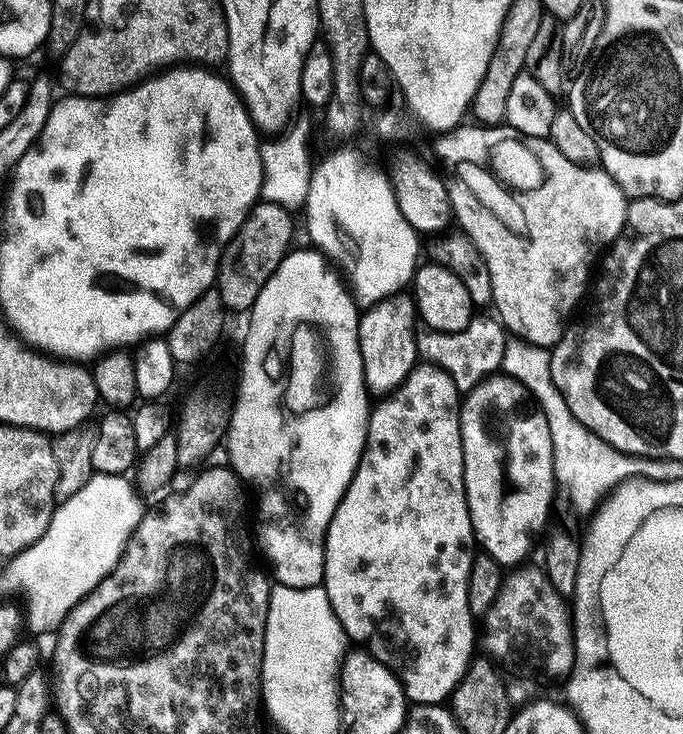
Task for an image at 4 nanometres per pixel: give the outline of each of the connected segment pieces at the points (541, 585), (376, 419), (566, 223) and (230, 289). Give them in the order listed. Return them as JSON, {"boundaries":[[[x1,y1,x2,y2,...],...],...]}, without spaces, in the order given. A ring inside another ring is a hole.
{"boundaries":[[[516,566,504,577,504,585,482,618,482,648,497,665,509,668,520,676,541,676,544,680,560,680,571,676,576,664,576,642,572,639,572,617,565,597,554,590,543,567]],[[427,362,417,363,412,372,404,379,399,388,395,392,385,395,380,405,373,407,368,413,368,437,364,443,364,453,360,455,360,461,356,467,354,478,350,482,350,486,346,490,346,494,342,498,342,502,334,510,334,518,330,522,327,534,324,535,324,582,322,587,326,590,326,594,330,598,330,606,334,610,334,614,338,618,338,622,344,628,344,635,349,641,357,640,357,645,363,646,367,651,372,653,372,657,378,662,382,662,387,668,391,668,395,672,400,684,404,687,404,695,412,704,444,704,451,697,452,691,458,687,460,680,468,673,468,665,474,659,472,647,478,644,478,628,474,623,474,617,470,610,470,602,468,601,468,579,470,578,470,566,472,565,472,557,474,555,474,537,472,535,472,523,470,522,470,510,466,502,466,486,464,485,464,459,462,458,462,438,460,437,460,406,462,403,462,394,454,386,454,382,450,378,450,374,446,374,446,370,442,370,437,364]],[[461,123,459,126,441,132,435,138,436,156,440,159,439,167,442,169,444,184,448,187,448,197,452,203,452,214,455,223,460,223,459,231,472,241,472,245,480,251,480,256,486,262,486,270,490,270,490,286,492,287,491,307,496,308,495,315,501,324,513,337,520,337,526,343,532,343,536,347,551,349,562,338,566,327,568,315,576,308,580,299,585,299,590,288,590,276,588,271,593,271,598,257,613,242,620,237,620,231,624,229,626,214,628,213,629,197,616,183,609,172,600,166,585,166,570,162,570,158,562,155,562,150,553,146,551,139,539,136,524,136,518,130,507,126,477,126,475,123]],[[257,202,248,212,248,217,238,226,234,238,220,253,220,265,216,268,214,291,222,298,229,313,247,313,262,294,262,286,278,270,278,266,288,255,292,244,292,216,287,208,277,204]]]}

